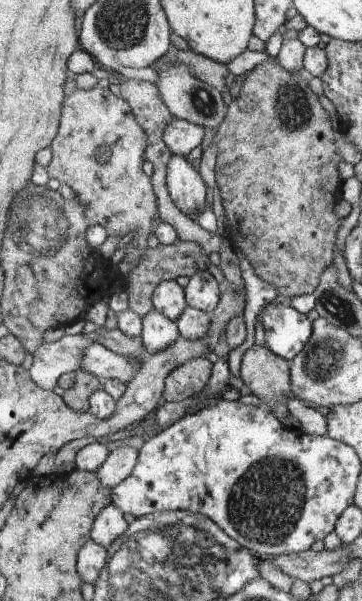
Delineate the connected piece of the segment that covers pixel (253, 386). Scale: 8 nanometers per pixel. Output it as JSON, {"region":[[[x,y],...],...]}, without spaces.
{"region":[[[254,345],[242,356],[240,377],[245,385],[245,392],[255,395],[262,403],[269,406],[275,403],[287,405],[295,398],[291,391],[290,362],[279,357],[276,352],[264,346]]]}

